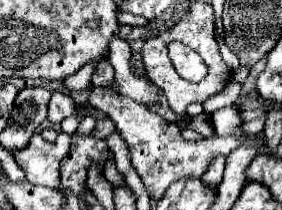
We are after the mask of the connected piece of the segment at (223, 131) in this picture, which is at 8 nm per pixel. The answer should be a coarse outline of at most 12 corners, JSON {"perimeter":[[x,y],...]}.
{"perimeter":[[218,109],[212,125],[218,135],[248,137],[240,131],[238,109]]}

